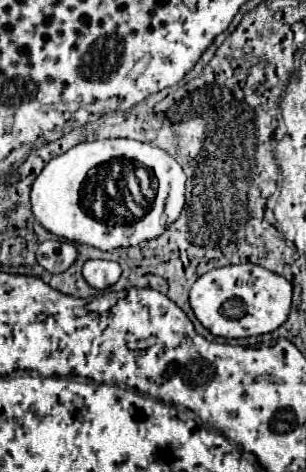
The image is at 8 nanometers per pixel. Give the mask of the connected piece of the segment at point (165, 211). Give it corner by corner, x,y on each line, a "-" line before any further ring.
86,141
46,163
32,183
32,213
44,229
66,241
112,251
162,235
184,205
184,181
178,161
150,143

